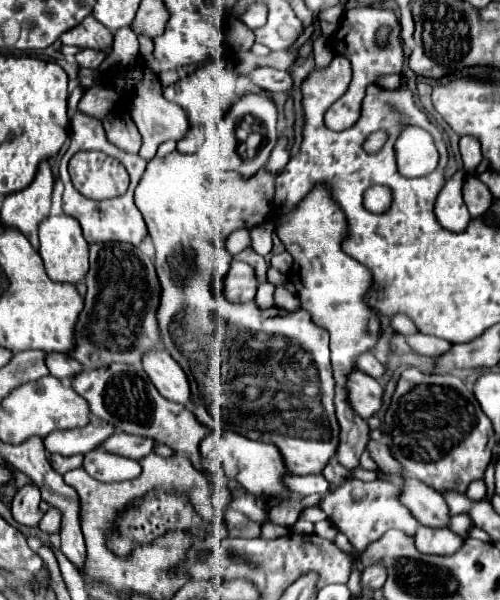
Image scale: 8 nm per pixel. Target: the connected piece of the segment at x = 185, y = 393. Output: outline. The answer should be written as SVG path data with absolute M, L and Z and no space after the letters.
M153 350L147 358L143 358L143 368L163 398L187 408L193 406L187 376L169 352Z

